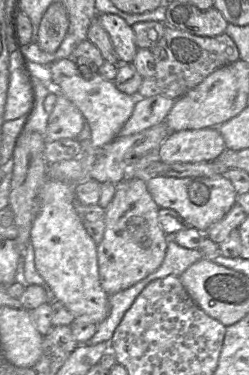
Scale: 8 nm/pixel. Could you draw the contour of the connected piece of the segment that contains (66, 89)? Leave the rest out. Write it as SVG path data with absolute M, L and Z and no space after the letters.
M74 56L59 59L49 65L52 82L58 90L71 101L82 113L90 130L90 147L99 148L115 140L128 121L136 103L136 96L121 92L103 75L95 72L98 67L78 65Z

